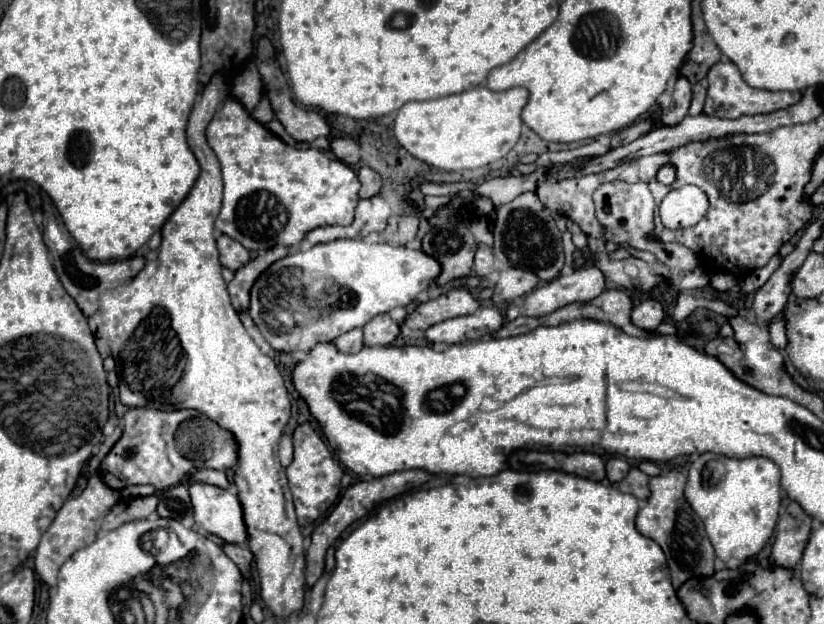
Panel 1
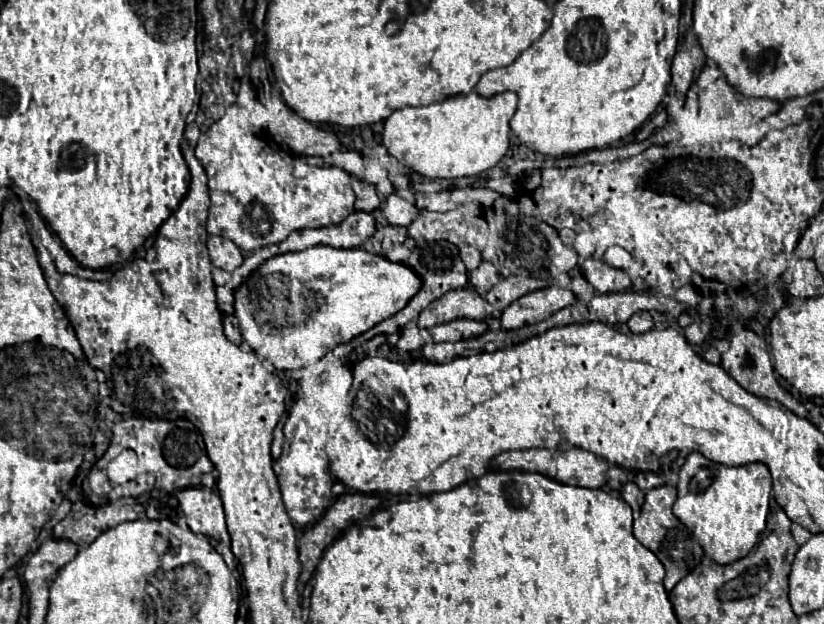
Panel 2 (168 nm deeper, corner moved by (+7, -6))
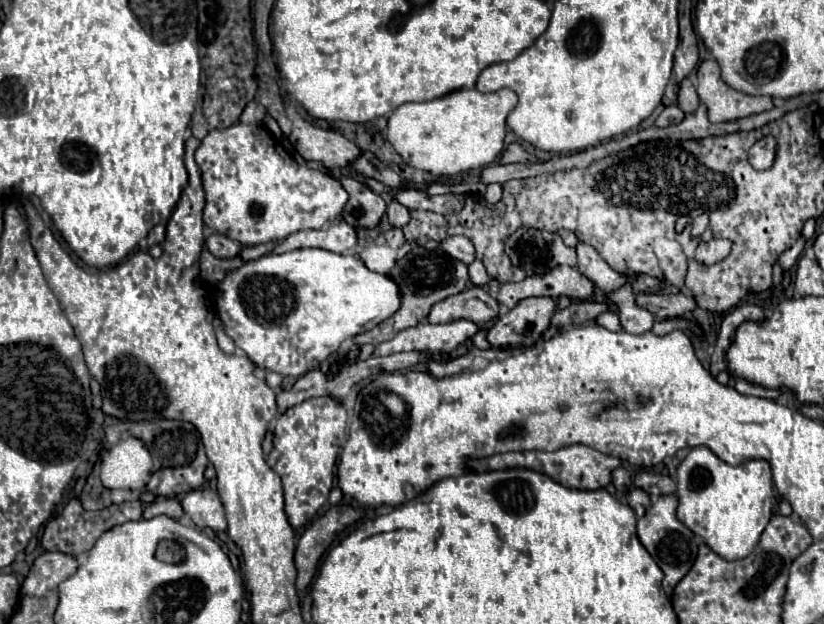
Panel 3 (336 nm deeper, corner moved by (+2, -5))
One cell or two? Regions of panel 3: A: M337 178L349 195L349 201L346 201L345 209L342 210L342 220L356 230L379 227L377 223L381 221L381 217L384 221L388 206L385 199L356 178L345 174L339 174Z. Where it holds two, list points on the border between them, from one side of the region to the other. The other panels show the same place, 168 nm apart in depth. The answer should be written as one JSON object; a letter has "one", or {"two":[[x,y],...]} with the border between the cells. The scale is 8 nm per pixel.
{"A":"one"}

